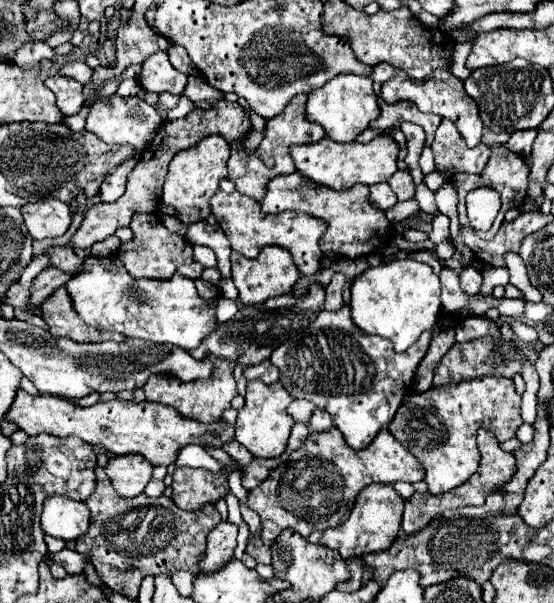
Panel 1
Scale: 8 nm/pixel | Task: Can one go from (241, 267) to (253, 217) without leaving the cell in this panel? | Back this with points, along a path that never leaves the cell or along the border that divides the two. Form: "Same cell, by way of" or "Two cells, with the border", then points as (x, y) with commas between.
Two cells, with the border (233, 250), (241, 253), (244, 257), (248, 257), (248, 259), (253, 259), (260, 254), (264, 247), (283, 247), (292, 254), (292, 259), (300, 275)

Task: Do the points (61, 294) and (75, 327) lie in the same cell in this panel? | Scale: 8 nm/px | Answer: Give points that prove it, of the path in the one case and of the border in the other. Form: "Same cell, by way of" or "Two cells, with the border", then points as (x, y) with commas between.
Same cell, by way of (64, 311)

